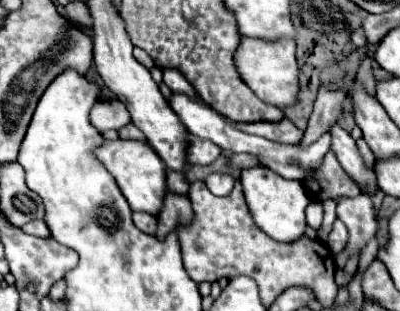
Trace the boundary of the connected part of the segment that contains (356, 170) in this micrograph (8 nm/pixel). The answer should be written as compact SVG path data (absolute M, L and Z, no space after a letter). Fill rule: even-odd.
M333 125L331 127L331 135L333 135L333 143L331 143L331 149L335 151L341 167L345 169L345 173L357 183L357 187L361 189L361 193L365 195L375 195L377 193L377 175L375 175L375 169L369 167L357 145L355 145L355 139L345 131L341 129L339 125Z

